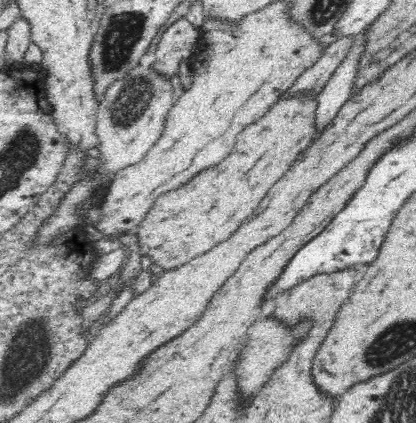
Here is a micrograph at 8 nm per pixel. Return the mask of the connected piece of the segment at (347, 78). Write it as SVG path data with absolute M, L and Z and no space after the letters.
M366 30L355 36L351 50L345 60L335 69L331 78L327 80L320 93L316 95L314 130L317 134L329 126L329 122L337 116L341 106L353 96L353 86L359 55L363 50L362 38Z

